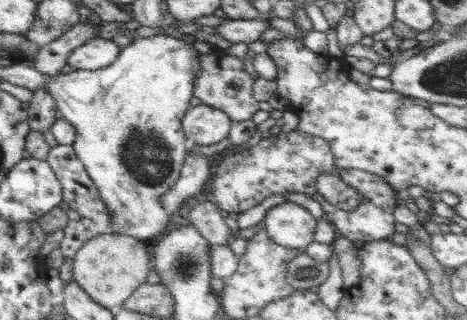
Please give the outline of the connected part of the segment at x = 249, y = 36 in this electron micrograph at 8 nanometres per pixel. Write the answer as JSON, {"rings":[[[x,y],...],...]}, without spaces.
{"rings":[[[261,19],[255,20],[226,20],[224,24],[214,27],[216,34],[231,43],[243,43],[248,45],[251,42],[260,41],[266,30],[271,28],[269,22],[262,22]]]}

